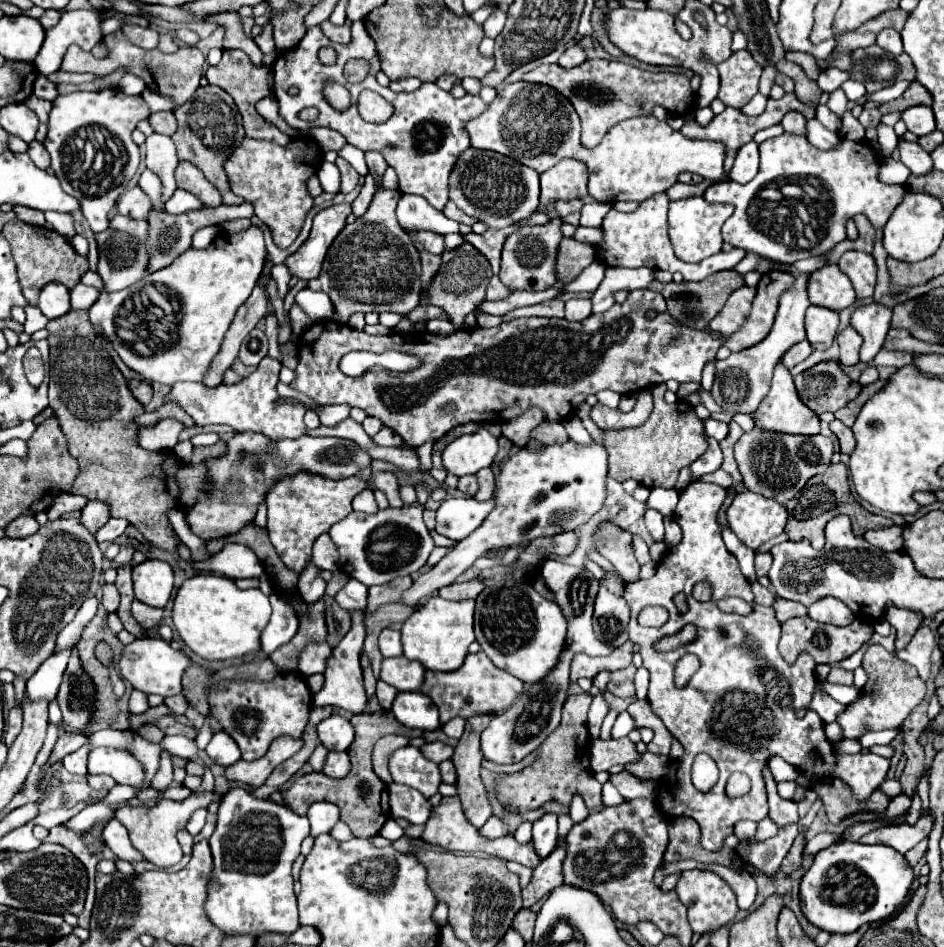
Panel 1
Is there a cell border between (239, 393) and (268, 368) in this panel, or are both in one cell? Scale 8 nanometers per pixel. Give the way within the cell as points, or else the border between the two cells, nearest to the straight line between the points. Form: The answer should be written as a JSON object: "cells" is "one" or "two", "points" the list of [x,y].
{"cells":"one","points":[[251,382]]}

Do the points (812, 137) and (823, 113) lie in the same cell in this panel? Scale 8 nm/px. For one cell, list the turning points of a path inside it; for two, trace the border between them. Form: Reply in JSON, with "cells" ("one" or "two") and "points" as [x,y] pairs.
{"cells":"two","points":[[816,117],[830,132],[839,134]]}

